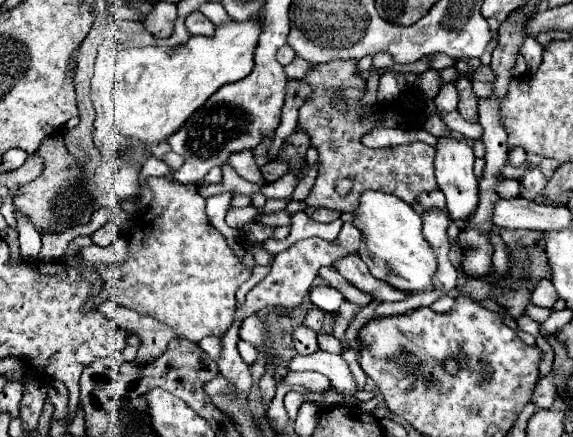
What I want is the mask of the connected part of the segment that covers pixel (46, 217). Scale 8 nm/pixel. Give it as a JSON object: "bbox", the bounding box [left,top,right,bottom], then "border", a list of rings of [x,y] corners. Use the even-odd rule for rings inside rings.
{"bbox":[16,134,96,232],"border":[[[60,134],[48,136],[48,140],[40,144],[38,154],[44,158],[44,172],[16,192],[16,210],[26,212],[40,232],[58,232],[76,224],[86,224],[90,214],[96,210],[96,202],[90,194],[90,182],[80,178],[82,168],[78,166],[78,160],[66,150],[64,138]]]}

